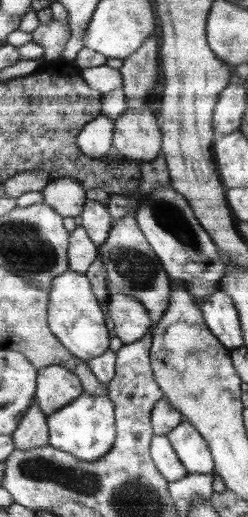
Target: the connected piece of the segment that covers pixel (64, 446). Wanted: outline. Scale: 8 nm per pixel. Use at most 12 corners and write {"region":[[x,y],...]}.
{"region":[[82,394],[48,417],[49,444],[93,462],[116,437],[114,402]]}

